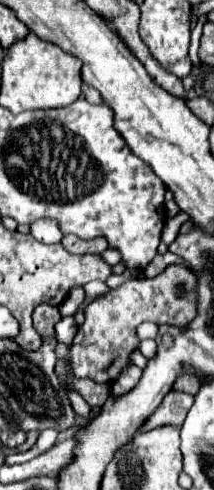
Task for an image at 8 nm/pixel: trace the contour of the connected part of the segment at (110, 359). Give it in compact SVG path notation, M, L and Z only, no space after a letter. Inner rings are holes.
M168 265L160 275L152 279L130 279L122 283L118 289L110 289L106 295L96 297L88 307L84 309L84 323L78 327L78 333L70 345L70 363L76 377L90 377L96 383L114 383L124 367L130 365L132 353L140 349L140 339L136 337L136 327L144 321L152 321L156 325L174 325L174 327L186 327L194 315L198 315L198 301L190 297L178 295L178 285L184 285L184 291L196 291L196 277L194 273L184 265Z

